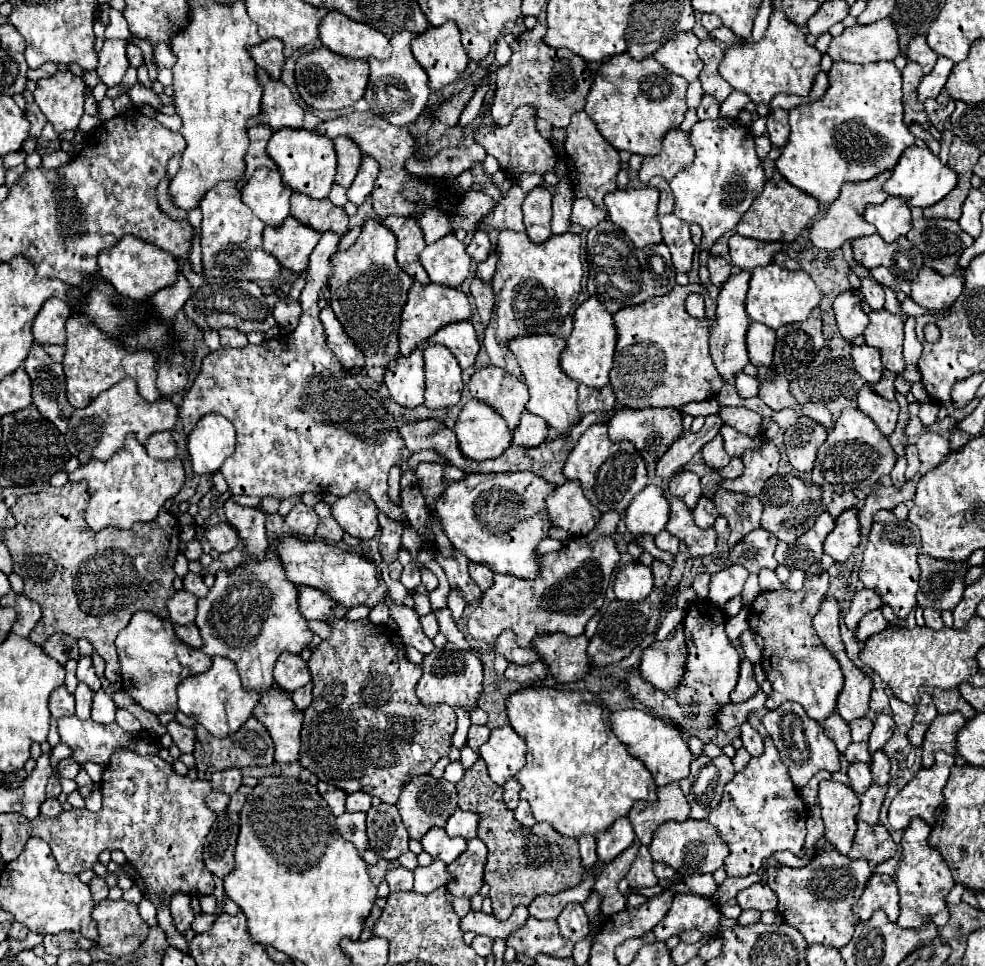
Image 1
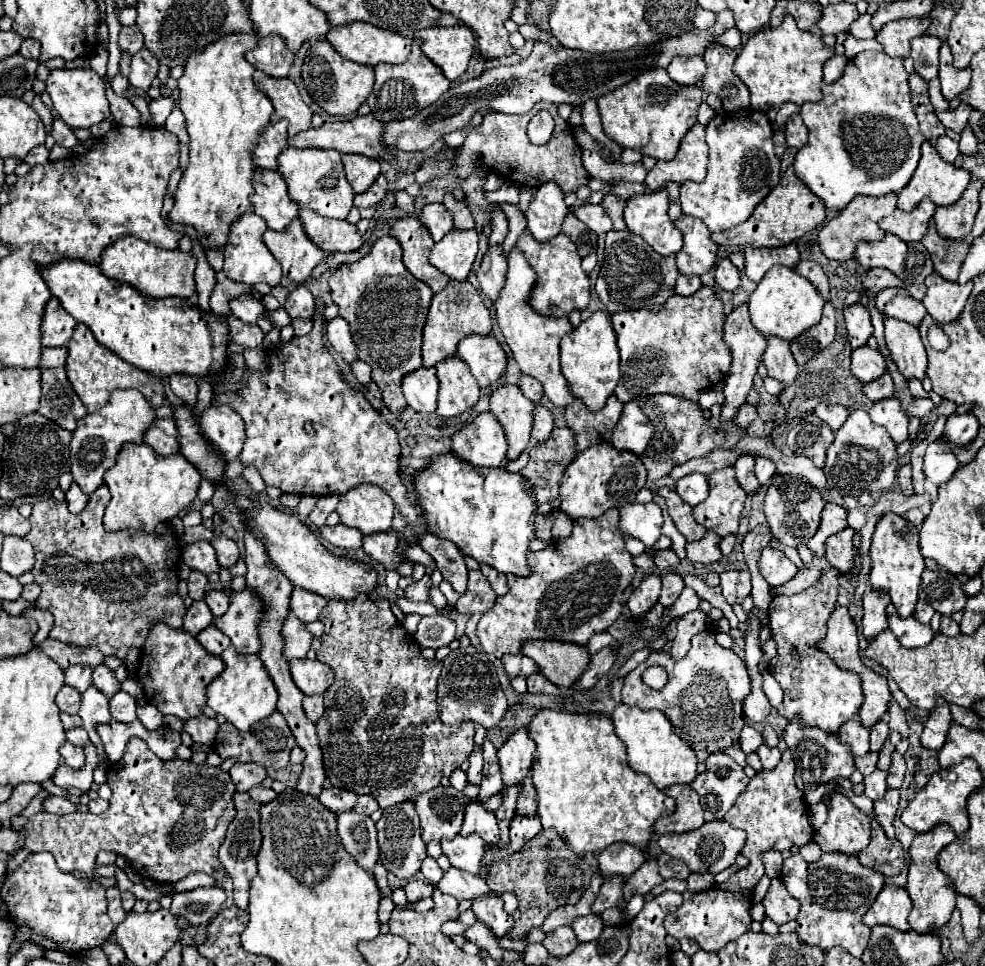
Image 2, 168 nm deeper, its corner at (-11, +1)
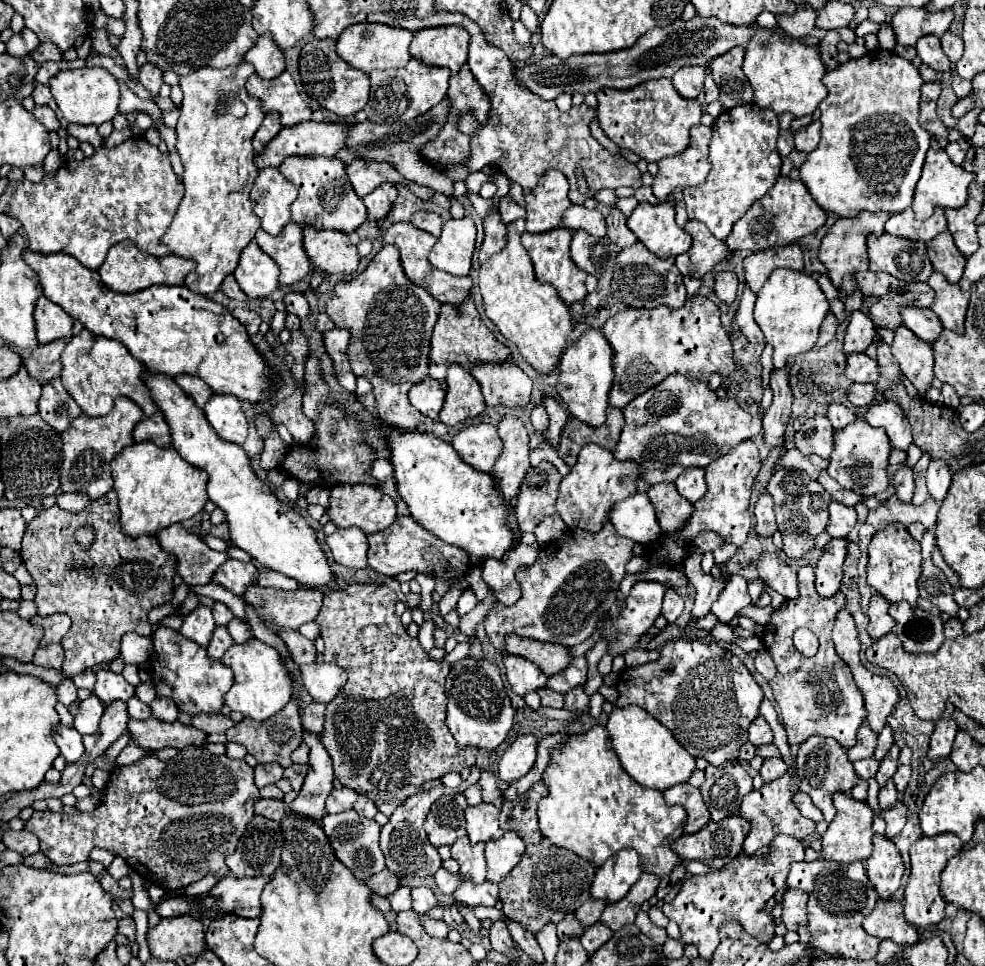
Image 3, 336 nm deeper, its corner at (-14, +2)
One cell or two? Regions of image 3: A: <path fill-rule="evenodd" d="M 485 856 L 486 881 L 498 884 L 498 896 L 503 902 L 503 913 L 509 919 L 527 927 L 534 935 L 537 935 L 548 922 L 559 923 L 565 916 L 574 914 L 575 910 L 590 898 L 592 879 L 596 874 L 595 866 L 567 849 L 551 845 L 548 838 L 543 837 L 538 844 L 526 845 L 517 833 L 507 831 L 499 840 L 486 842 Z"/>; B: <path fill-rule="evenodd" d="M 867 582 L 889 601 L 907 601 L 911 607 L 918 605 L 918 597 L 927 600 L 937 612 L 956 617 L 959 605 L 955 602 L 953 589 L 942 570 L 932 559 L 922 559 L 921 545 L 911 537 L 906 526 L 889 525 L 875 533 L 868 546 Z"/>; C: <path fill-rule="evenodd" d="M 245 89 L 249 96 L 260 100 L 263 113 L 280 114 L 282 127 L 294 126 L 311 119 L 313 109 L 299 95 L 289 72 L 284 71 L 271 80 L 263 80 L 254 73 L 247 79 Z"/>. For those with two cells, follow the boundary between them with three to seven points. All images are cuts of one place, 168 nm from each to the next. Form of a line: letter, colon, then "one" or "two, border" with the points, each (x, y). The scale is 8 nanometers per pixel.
A: two, border (526, 845), (518, 863), (498, 885)
B: two, border (922, 559), (917, 581), (919, 596)
C: one

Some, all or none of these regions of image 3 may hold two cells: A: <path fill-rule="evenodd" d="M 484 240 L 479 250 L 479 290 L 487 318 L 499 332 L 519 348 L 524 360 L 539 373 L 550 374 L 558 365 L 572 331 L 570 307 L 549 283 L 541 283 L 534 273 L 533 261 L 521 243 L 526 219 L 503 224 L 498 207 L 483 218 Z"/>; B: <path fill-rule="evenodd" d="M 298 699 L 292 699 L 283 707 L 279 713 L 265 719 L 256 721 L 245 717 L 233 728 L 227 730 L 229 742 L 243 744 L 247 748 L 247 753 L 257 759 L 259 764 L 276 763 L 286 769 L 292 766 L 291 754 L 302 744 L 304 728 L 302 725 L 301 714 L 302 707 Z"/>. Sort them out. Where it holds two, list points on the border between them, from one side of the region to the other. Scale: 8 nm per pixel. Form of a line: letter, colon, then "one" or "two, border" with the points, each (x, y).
A: two, border (506, 225), (503, 247), (480, 263)
B: one

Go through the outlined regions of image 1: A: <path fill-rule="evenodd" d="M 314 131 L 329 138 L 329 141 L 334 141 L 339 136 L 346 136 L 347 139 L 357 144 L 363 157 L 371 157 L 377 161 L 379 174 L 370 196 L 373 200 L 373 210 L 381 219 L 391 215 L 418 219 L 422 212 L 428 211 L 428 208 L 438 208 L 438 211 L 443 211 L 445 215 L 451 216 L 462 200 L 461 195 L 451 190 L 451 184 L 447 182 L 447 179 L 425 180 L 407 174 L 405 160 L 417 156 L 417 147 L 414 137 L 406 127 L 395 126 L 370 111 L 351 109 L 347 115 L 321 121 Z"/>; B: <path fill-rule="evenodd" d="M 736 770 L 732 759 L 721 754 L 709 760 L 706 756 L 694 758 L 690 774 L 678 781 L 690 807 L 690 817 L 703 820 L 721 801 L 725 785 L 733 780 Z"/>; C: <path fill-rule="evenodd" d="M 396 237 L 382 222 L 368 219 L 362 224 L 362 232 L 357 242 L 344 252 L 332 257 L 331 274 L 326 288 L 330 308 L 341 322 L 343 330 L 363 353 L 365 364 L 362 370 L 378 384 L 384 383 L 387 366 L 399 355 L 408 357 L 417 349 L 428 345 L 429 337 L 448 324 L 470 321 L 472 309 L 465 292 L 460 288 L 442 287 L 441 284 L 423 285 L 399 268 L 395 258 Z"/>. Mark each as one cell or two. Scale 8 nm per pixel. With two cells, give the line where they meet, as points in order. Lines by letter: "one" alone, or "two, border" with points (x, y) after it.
A: one
B: one
C: two, border (414, 281), (408, 290), (397, 329), (397, 346), (400, 354)

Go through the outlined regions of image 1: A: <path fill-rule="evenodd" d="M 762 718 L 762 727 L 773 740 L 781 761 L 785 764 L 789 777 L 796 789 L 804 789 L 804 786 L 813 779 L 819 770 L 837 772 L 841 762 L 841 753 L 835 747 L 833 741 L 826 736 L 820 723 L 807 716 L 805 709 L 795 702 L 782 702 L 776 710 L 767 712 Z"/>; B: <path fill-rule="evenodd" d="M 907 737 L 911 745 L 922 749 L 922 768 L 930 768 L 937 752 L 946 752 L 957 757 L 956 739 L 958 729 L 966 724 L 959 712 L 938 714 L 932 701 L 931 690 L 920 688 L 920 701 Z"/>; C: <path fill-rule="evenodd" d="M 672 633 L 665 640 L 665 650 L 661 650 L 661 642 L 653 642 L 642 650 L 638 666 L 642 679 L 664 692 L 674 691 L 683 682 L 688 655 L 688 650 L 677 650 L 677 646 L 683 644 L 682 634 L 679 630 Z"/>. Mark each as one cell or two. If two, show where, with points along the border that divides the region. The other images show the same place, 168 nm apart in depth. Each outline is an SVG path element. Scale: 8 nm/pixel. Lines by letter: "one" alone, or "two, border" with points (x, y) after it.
A: one
B: two, border (938, 714), (928, 725), (920, 746)
C: one

